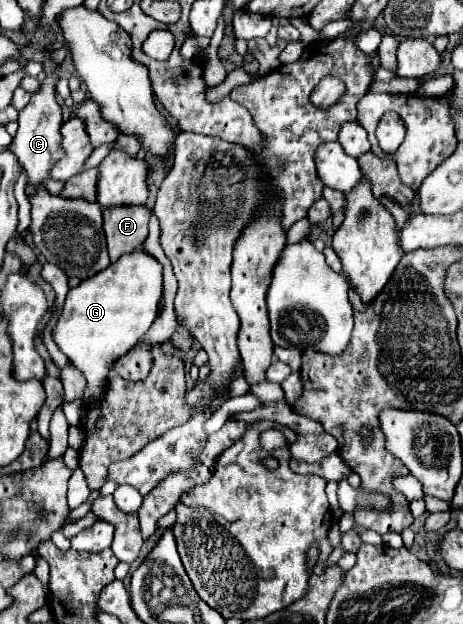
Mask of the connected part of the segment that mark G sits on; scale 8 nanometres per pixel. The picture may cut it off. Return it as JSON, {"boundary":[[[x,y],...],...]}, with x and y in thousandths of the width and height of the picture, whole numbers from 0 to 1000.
{"boundary":[[[311,401],[263,407],[255,420],[238,423],[203,446],[177,449],[164,462],[151,462],[138,484],[138,500],[117,526],[117,548],[186,603],[190,615],[181,644],[199,644],[199,638],[220,631],[242,577],[289,558],[307,535],[324,526],[341,503],[346,478],[350,423]]]}

